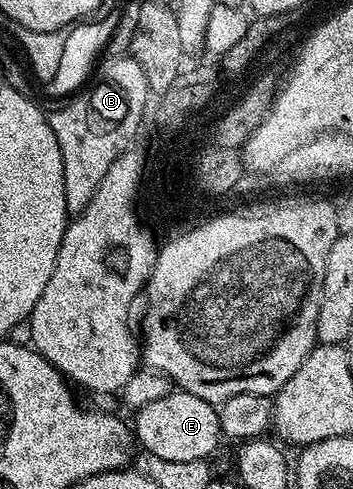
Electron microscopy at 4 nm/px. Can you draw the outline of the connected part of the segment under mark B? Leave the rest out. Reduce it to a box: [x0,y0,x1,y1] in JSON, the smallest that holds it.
[48,57,152,216]

